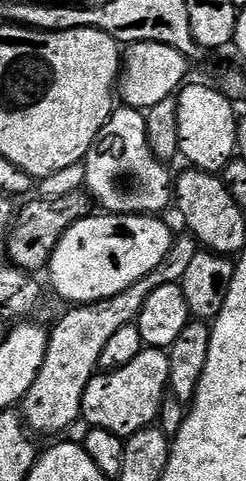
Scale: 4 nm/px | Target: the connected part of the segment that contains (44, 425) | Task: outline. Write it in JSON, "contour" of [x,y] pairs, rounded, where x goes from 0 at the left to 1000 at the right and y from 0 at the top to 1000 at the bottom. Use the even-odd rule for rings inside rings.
{"contour":[[[748,484],[736,497],[732,491],[703,495],[691,526],[659,551],[626,559],[626,568],[577,576],[577,584],[528,601],[496,601],[496,609],[463,617],[276,642],[260,663],[232,667],[228,682],[207,682],[171,767],[154,767],[154,784],[138,784],[138,800],[122,800],[89,840],[89,869],[118,898],[150,906],[228,904],[240,896],[272,898],[317,877],[350,800],[394,778],[407,736],[415,726],[431,726],[431,709],[447,709],[447,701],[463,701],[496,676],[549,672],[565,663],[577,634],[593,634],[593,617],[610,617],[626,601],[728,588],[740,576],[756,576],[756,557],[772,553],[772,543],[789,543],[801,520],[805,507],[776,486]]]}

